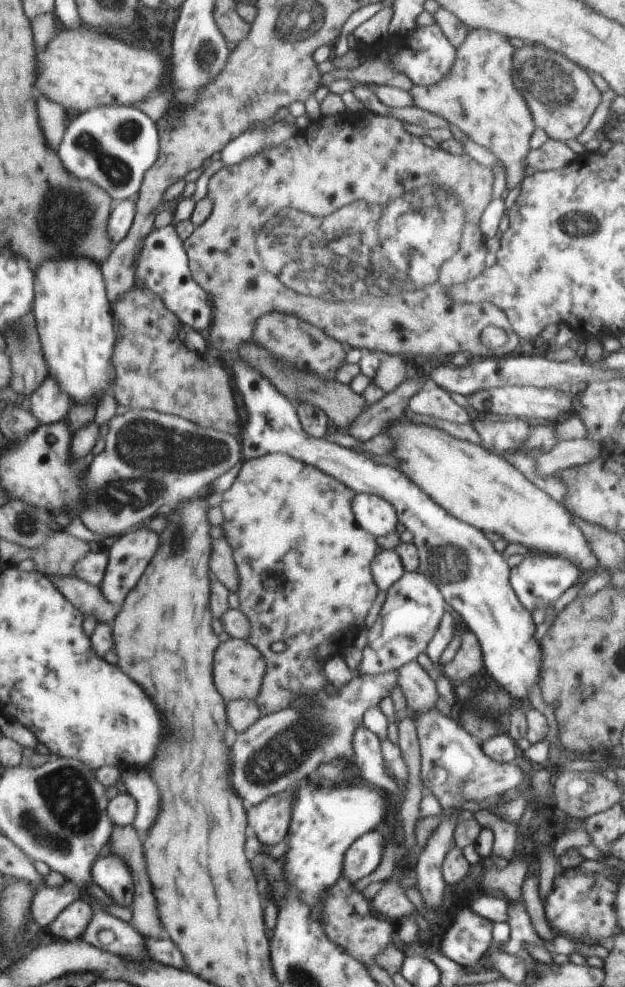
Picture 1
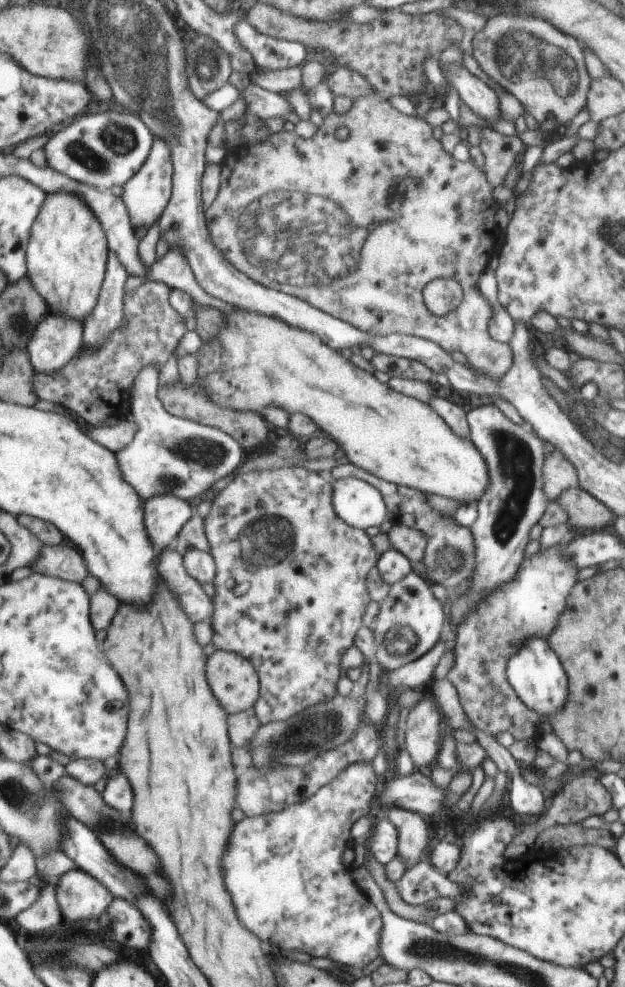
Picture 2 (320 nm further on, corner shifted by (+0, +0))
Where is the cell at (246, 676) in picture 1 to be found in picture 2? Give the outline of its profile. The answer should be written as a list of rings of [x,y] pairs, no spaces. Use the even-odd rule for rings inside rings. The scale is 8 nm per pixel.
[[[216,650],[209,657],[209,684],[229,715],[251,710],[261,696],[261,678],[248,658]]]

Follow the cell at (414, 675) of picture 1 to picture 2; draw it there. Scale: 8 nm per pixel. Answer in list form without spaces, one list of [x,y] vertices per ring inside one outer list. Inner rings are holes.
[[[427,693],[424,694],[421,701],[408,710],[407,717],[403,723],[404,742],[402,746],[407,751],[412,766],[415,766],[415,768],[429,766],[431,760],[435,758],[437,750],[439,750],[439,720],[441,718],[439,718],[439,712],[437,712],[435,704],[431,700],[425,700],[425,697],[427,697]]]

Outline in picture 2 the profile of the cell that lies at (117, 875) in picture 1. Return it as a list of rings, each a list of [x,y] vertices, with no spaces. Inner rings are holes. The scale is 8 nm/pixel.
[[[117,899],[108,908],[112,920],[113,939],[131,950],[149,953],[153,927],[138,906],[125,899]]]

